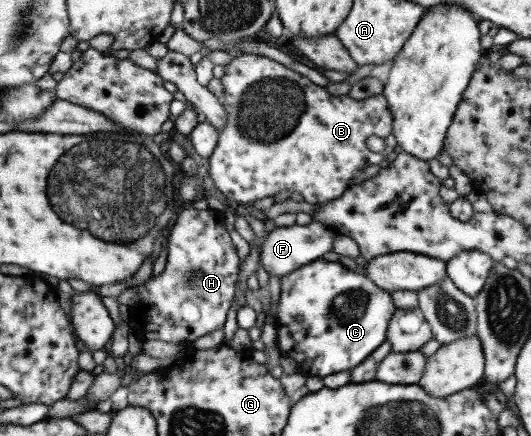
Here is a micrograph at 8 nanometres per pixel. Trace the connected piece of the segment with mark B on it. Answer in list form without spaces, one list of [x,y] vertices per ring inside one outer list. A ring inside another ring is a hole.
[[[238,53],[235,55],[235,58],[232,58],[229,63],[223,66],[223,70],[223,76],[219,78],[219,81],[221,81],[220,102],[224,107],[227,118],[225,118],[223,128],[217,134],[217,144],[215,144],[215,148],[213,148],[213,152],[209,155],[206,164],[208,166],[208,176],[217,190],[222,192],[227,199],[234,199],[239,206],[265,198],[265,196],[273,197],[274,194],[281,192],[281,190],[289,190],[289,192],[297,190],[303,197],[303,201],[309,204],[324,203],[339,197],[349,185],[353,184],[351,179],[355,179],[355,175],[357,176],[357,171],[360,168],[365,168],[371,164],[379,164],[381,160],[392,157],[392,150],[396,145],[395,136],[391,134],[393,116],[389,113],[388,105],[383,95],[376,94],[363,100],[355,100],[349,97],[349,95],[334,96],[325,91],[324,87],[314,84],[309,78],[281,65],[279,62],[254,54]],[[368,136],[378,136],[383,139],[384,148],[381,153],[371,152],[367,148],[365,140],[367,140]]]

